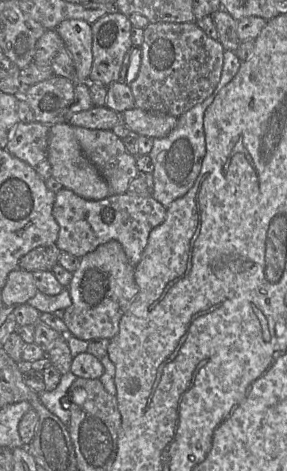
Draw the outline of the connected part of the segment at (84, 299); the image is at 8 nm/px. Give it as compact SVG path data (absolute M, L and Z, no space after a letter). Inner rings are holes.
M115 240L108 241L102 245L99 245L93 252L90 252L80 258L80 263L75 272L72 273L72 279L67 287L70 297L72 300L71 305L64 310L64 318L63 321L65 325L68 328L68 331L71 335L75 336L76 338L84 341L92 341L92 340L97 340L97 339L112 339L113 337L116 336L116 334L119 332L119 326L120 326L120 321L122 317L124 316L125 312L127 311L129 305L132 303L134 298L136 297L138 293L138 286L136 283L135 279L135 267L129 262L122 246L120 243L118 243Z

